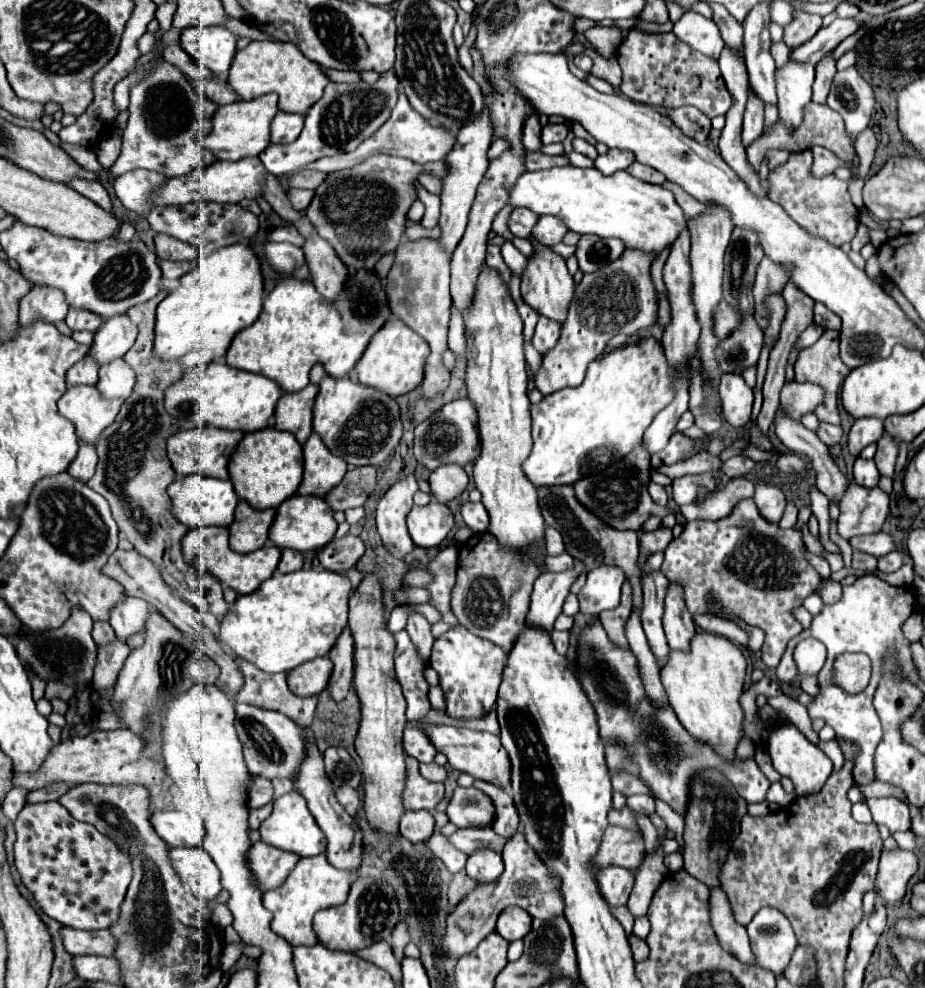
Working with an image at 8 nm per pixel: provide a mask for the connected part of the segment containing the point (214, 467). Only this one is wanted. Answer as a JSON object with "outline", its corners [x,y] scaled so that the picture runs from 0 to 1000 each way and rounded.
{"outline":[[[235,432],[204,434],[204,436],[196,436],[196,438],[189,438],[187,442],[183,442],[181,463],[194,483],[215,479],[215,481],[224,481],[224,483],[232,483],[232,485],[248,485],[245,467],[261,444],[263,444],[261,436],[245,436],[245,434],[235,434]]]}

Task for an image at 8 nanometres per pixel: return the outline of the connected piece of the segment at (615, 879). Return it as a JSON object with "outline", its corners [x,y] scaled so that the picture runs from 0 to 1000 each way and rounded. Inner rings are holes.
{"outline":[[[654,878],[648,884],[648,900],[661,918],[676,916],[684,900],[684,886],[674,878]]]}

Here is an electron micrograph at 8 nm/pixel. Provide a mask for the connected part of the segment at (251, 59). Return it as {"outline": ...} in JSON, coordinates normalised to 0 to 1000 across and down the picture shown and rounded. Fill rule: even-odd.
{"outline":[[[271,41],[265,50],[254,54],[245,84],[250,84],[250,90],[261,100],[276,100],[286,94],[299,94],[304,112],[330,116],[334,108],[347,100],[356,80],[347,68],[334,62],[317,44]]]}

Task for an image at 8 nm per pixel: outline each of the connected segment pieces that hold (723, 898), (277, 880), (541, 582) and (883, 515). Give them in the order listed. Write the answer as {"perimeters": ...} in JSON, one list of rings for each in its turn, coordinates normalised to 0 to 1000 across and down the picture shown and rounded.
{"perimeters":[[[[773,898],[773,902],[769,902],[766,914],[769,914],[769,936],[773,940],[773,946],[779,959],[803,975],[816,975],[812,959],[810,959],[808,942],[803,936],[795,932],[790,914],[786,906],[779,902],[779,898]]],[[[284,851],[276,853],[269,861],[269,876],[278,888],[278,896],[282,898],[282,902],[302,898],[323,869],[325,865],[315,865],[315,861],[289,857],[289,853]]],[[[626,570],[606,580],[585,580],[576,592],[570,633],[596,639],[600,627],[606,620],[609,608],[615,602],[615,594],[628,580],[630,574],[626,574]]],[[[920,489],[916,493],[916,501],[911,501],[911,509],[907,511],[907,515],[909,521],[905,529],[907,541],[911,546],[950,539],[961,521],[961,501],[955,499],[950,493],[937,495]]]]}

